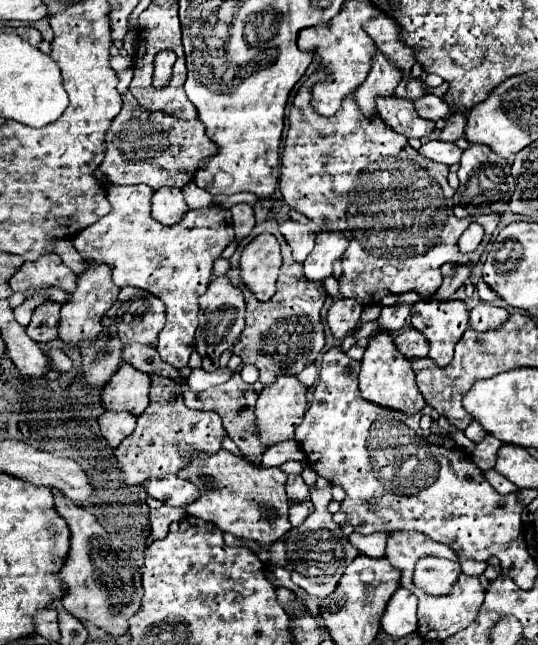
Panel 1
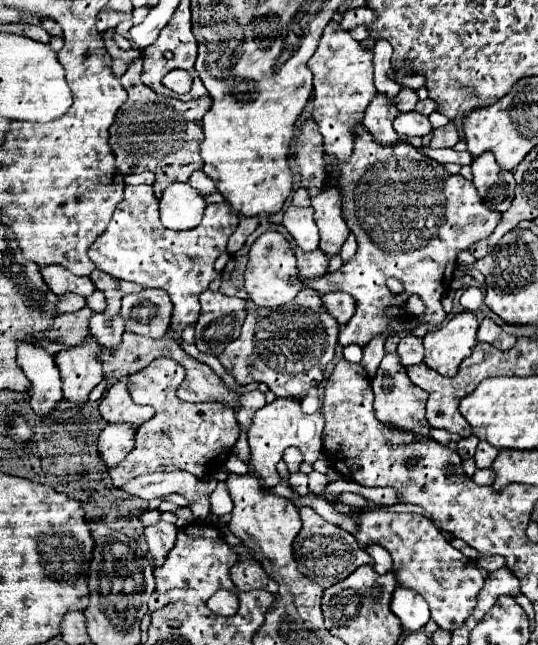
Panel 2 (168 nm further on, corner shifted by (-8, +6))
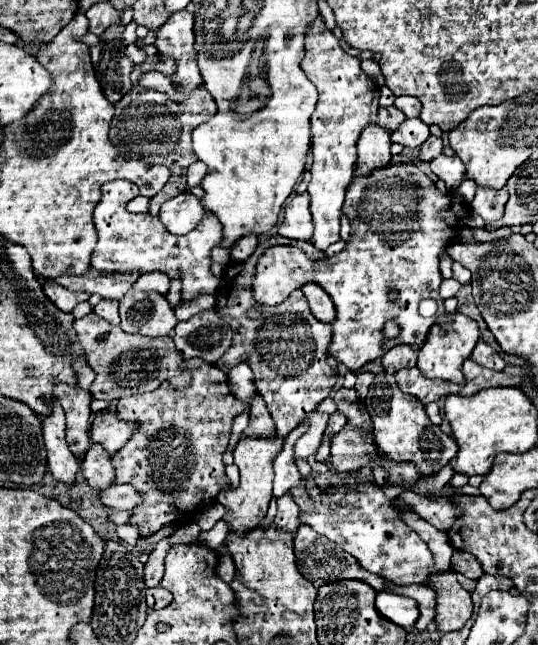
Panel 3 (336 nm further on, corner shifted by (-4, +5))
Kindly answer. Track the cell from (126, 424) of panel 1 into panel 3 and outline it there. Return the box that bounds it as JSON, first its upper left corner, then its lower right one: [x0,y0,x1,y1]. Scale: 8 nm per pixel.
[82,445,114,491]

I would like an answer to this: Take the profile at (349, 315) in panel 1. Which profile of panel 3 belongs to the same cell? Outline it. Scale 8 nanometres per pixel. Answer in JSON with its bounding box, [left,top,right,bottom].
[302,283,334,323]

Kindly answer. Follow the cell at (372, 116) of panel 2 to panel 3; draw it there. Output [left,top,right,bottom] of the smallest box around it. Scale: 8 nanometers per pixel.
[354,125,390,177]

